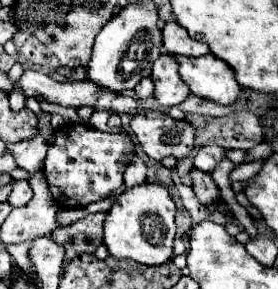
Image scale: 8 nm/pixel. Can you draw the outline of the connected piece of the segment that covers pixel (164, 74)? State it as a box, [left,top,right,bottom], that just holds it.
[151,53,189,107]

